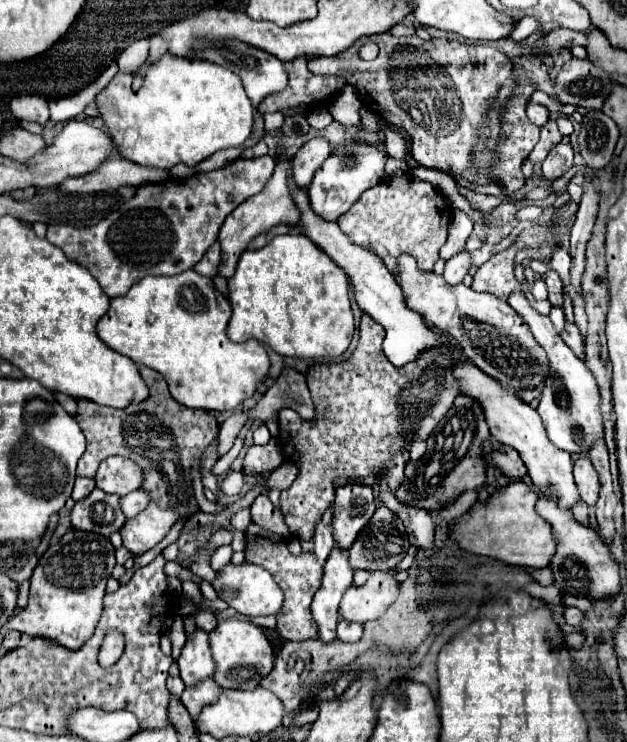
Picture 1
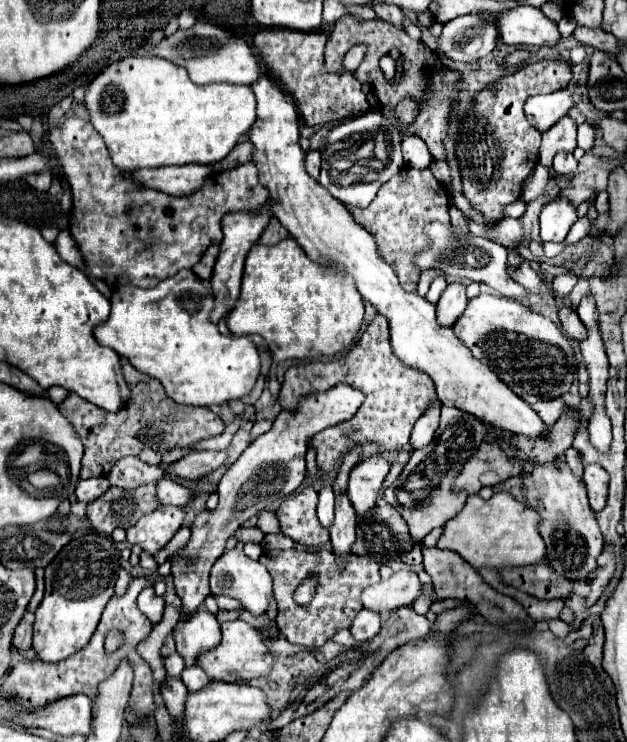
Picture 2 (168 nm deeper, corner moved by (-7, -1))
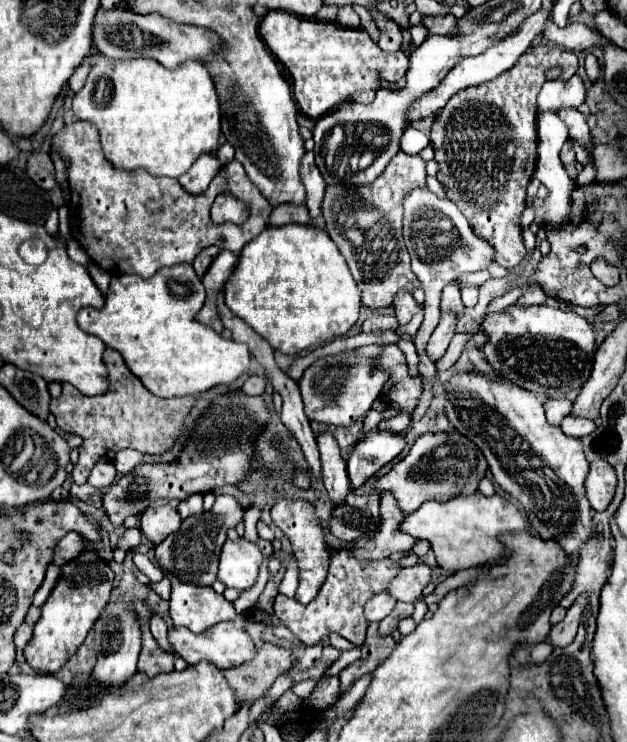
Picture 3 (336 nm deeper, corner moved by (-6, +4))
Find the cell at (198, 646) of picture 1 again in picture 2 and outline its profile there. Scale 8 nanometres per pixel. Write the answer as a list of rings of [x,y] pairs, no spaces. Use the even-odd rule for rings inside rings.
[[[200,606],[194,612],[180,608],[180,620],[174,628],[176,650],[186,660],[186,666],[196,664],[196,656],[204,650],[212,650],[220,644],[220,624],[216,614]]]

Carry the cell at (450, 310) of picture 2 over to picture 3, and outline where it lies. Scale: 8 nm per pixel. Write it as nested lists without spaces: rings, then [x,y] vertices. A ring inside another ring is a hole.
[[[443,311],[441,313],[441,319],[439,319],[439,325],[435,327],[431,339],[429,339],[429,345],[427,345],[427,355],[437,361],[445,355],[447,351],[447,345],[451,341],[451,337],[455,335],[455,327],[457,327],[457,317],[453,311]]]

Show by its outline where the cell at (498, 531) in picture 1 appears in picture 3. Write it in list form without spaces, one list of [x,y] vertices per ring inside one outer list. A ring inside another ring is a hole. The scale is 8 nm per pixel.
[[[479,491],[471,497],[457,497],[447,503],[427,501],[403,521],[403,531],[417,539],[427,539],[443,569],[459,571],[475,565],[485,565],[509,555],[509,549],[499,541],[503,533],[525,531],[529,527],[525,515],[501,495],[485,497]]]

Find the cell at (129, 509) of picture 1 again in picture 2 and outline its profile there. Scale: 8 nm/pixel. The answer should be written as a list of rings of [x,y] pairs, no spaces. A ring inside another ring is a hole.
[[[158,480],[158,500],[166,506],[186,506],[190,500],[194,500],[198,496],[198,492],[188,490],[180,484],[176,484],[174,480]]]

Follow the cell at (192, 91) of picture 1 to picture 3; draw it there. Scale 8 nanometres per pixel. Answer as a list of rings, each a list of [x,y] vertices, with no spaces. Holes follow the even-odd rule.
[[[101,57],[89,71],[85,87],[73,97],[73,113],[97,125],[105,157],[121,169],[147,169],[157,177],[183,175],[199,155],[215,153],[221,137],[221,109],[215,81],[207,67],[199,61],[187,61],[185,69],[167,69],[159,61],[139,59],[109,59]]]

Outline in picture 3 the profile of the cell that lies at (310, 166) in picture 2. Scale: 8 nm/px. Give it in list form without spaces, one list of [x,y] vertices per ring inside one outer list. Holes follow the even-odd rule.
[[[307,151],[301,161],[301,178],[306,189],[306,204],[311,217],[317,217],[321,211],[321,201],[325,195],[326,183],[317,165],[313,151]]]

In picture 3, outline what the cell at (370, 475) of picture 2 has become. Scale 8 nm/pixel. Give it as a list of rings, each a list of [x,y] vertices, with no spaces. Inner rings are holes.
[[[377,429],[365,433],[347,459],[347,473],[353,489],[363,487],[367,479],[373,477],[381,467],[391,463],[403,451],[403,447],[403,435],[379,433]]]

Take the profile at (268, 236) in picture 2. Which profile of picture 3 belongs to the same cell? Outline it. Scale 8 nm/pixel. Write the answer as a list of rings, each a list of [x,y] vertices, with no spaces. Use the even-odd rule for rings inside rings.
[[[279,205],[271,211],[269,217],[269,227],[283,227],[289,223],[299,223],[307,225],[311,221],[307,209],[295,209],[295,205]]]

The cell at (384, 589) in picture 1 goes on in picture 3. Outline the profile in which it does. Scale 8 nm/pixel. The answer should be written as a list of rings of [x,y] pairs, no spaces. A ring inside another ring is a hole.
[[[417,563],[401,569],[387,585],[387,593],[397,601],[415,603],[421,597],[423,587],[431,581],[431,569],[425,563]]]

